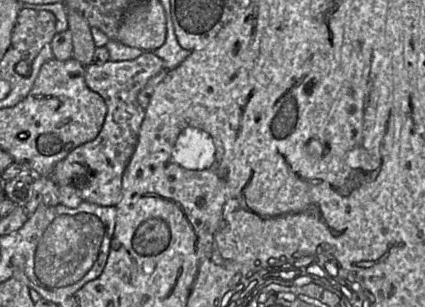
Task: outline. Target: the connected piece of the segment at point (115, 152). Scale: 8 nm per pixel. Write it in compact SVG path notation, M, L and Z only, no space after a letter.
M145 51L133 60L108 60L103 64L91 63L85 67L86 85L103 98L107 106L107 114L102 129L94 140L76 147L55 165L50 177L58 187L65 185L74 187L83 201L102 206L116 206L118 204L122 196L122 177L135 151L140 127L145 116L145 108L139 104L138 94L149 82L155 82L156 86L164 78L167 71L164 61L153 51Z

